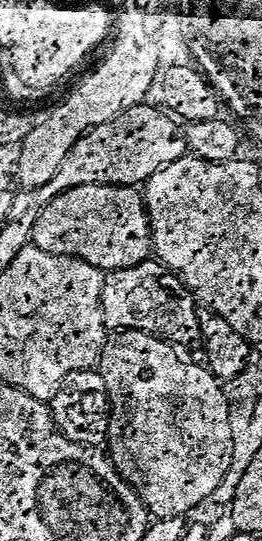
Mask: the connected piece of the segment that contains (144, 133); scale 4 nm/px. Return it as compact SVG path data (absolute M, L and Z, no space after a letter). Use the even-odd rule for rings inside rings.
M145 102L139 107L124 111L116 119L85 133L62 162L53 180L48 185L31 189L27 193L29 206L33 210L39 210L49 200L83 184L140 186L155 172L161 172L166 166L189 155L188 137L179 128L181 125L163 107L151 108L150 104Z

